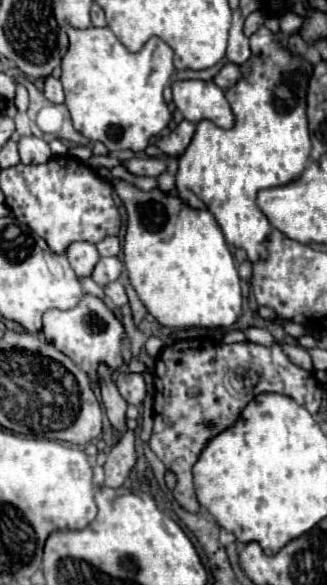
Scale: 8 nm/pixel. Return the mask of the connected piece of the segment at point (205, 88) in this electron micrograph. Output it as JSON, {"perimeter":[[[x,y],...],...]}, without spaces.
{"perimeter":[[[180,79],[174,81],[170,87],[174,95],[174,105],[184,115],[184,119],[192,123],[208,119],[222,129],[234,125],[234,115],[224,97],[224,91],[214,81]]]}

